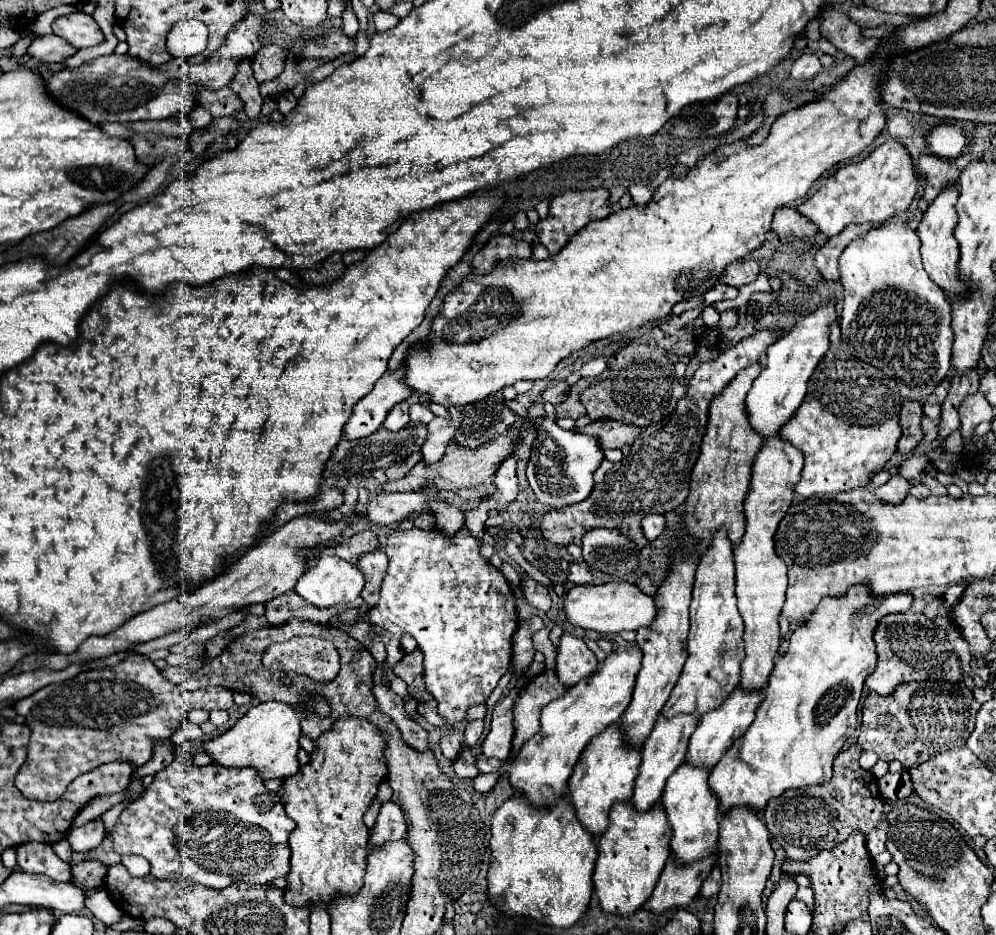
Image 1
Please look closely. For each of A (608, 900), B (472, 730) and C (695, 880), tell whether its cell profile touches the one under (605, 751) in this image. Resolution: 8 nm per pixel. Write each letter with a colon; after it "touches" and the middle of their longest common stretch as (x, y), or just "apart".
A: touches (608, 816)
B: apart
C: apart

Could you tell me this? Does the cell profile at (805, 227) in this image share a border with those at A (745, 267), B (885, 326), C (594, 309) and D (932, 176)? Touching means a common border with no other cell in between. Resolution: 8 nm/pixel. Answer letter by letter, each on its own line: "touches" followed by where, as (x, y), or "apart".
A: apart
B: apart
C: touches (773, 217)
D: apart

